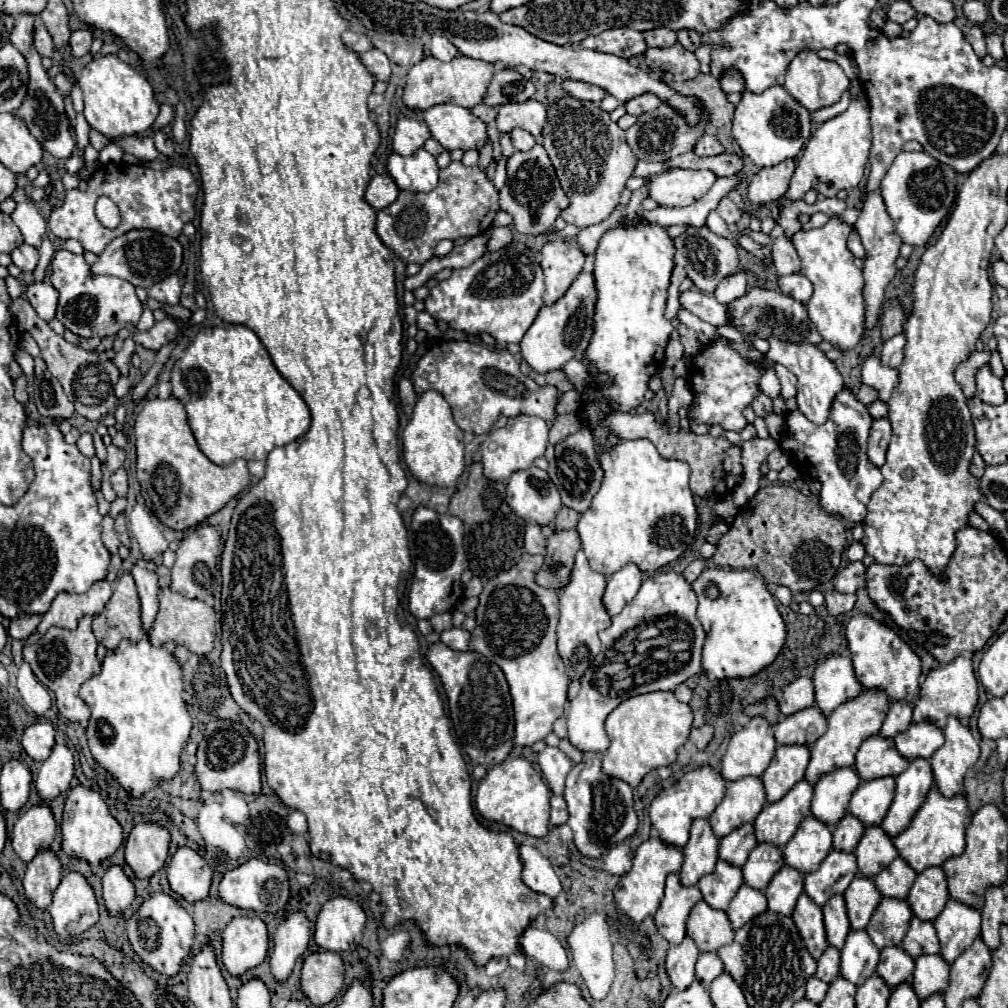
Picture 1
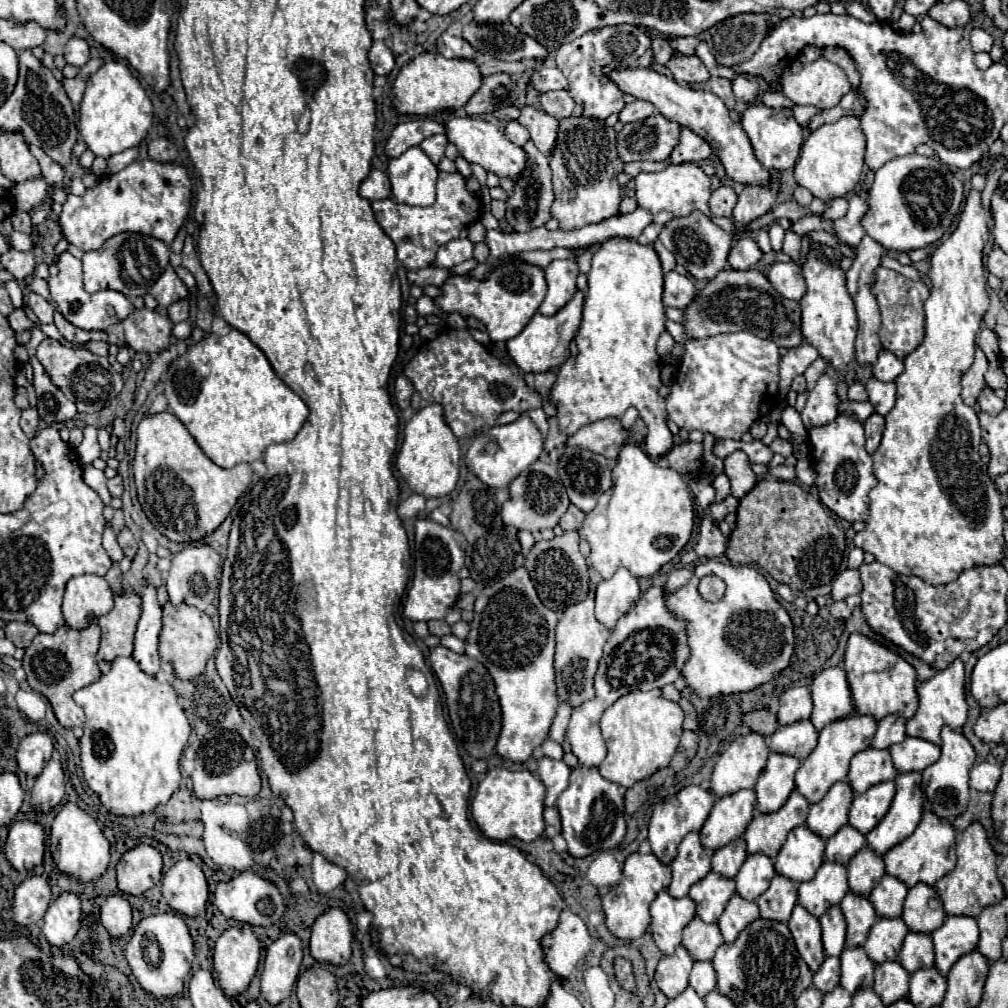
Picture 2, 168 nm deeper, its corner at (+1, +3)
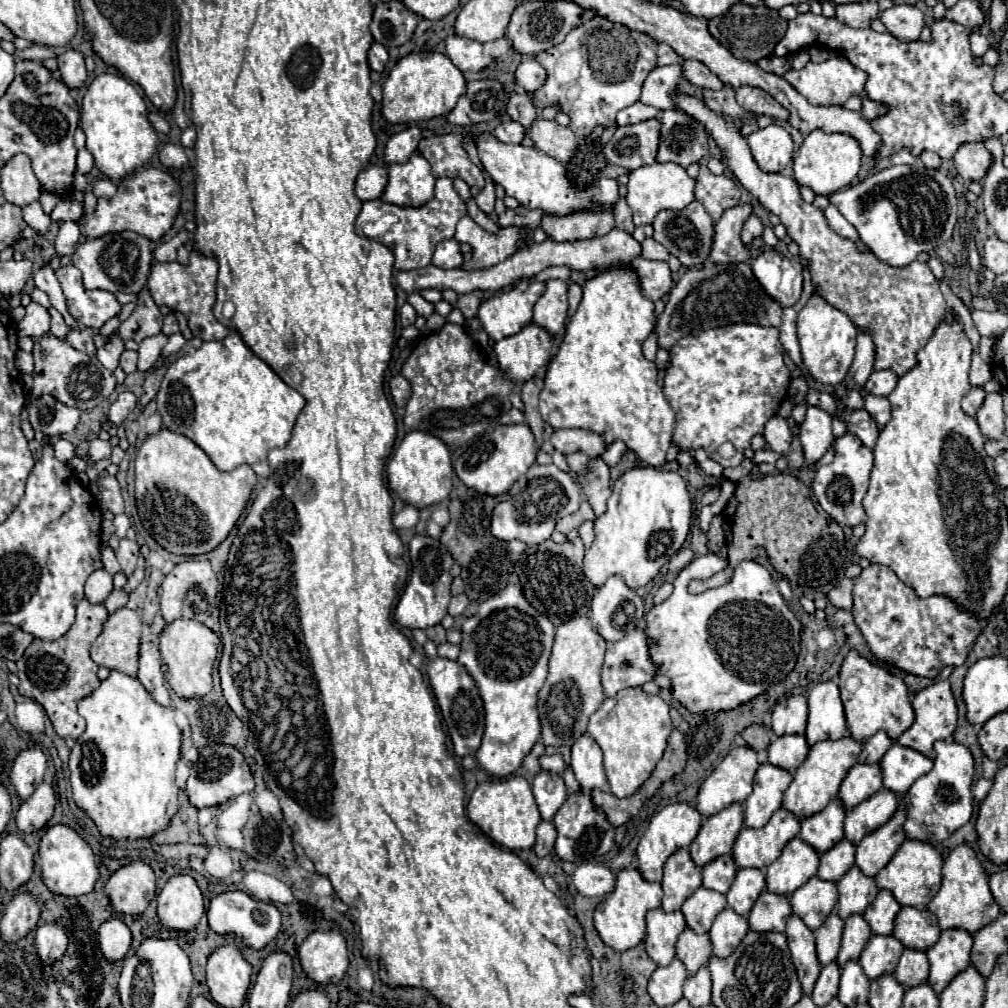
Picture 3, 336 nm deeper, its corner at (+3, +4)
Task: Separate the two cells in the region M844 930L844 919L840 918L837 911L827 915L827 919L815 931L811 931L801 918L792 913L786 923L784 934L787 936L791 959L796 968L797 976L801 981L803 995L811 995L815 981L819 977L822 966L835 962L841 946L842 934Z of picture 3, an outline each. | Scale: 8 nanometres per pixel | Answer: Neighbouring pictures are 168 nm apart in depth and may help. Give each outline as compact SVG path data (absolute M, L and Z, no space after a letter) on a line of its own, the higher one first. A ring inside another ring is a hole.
M833 911L827 915L827 919L824 920L823 924L814 931L817 958L819 958L822 966L837 960L843 930L844 919L840 918L837 911Z
M792 913L787 920L784 934L787 936L791 959L801 981L803 995L811 995L822 969L817 958L814 931L811 931L798 915Z

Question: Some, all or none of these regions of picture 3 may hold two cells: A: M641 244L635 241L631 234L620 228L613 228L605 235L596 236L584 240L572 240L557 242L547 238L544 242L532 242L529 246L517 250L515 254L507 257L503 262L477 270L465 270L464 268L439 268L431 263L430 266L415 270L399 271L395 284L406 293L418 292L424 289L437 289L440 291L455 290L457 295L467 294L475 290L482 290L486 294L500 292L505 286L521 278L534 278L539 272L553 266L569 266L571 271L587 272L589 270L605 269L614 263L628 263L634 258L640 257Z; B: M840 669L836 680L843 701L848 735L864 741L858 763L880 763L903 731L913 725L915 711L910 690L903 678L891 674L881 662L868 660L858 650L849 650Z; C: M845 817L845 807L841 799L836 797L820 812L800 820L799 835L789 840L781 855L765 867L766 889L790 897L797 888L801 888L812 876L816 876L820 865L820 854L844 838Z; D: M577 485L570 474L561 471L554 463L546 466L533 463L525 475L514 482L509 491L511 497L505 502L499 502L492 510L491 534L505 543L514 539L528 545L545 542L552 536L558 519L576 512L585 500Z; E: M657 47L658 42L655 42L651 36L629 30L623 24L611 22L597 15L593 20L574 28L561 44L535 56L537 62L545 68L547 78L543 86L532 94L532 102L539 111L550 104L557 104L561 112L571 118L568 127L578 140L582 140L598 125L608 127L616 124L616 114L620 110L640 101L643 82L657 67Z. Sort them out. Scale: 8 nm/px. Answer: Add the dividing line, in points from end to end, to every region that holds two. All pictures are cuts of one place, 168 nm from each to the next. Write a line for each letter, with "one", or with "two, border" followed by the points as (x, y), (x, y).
A: one
B: two, border (864, 741), (879, 729), (883, 729), (895, 741)
C: two, border (798, 836), (812, 845), (819, 855)
D: one
E: one

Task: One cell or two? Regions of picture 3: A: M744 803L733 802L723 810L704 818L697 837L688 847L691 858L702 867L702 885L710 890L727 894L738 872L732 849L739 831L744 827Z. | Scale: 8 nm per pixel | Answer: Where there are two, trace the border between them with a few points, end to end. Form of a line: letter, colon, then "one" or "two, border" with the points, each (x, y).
A: two, border (731, 853), (721, 853), (702, 867)

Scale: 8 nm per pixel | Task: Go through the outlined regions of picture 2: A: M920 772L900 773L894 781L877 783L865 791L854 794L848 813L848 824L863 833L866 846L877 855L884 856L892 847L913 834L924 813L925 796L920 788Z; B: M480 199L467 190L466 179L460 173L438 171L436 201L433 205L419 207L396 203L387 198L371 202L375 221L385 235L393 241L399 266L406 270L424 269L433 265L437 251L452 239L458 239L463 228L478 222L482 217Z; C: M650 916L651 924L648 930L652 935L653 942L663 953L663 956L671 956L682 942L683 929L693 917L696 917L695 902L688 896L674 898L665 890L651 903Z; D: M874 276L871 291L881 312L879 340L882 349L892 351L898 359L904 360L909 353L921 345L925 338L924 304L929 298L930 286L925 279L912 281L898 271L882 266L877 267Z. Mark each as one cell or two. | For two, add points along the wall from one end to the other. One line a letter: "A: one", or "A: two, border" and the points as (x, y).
A: two, border (894, 781), (895, 791), (886, 813), (865, 835)
B: one
C: one
D: one

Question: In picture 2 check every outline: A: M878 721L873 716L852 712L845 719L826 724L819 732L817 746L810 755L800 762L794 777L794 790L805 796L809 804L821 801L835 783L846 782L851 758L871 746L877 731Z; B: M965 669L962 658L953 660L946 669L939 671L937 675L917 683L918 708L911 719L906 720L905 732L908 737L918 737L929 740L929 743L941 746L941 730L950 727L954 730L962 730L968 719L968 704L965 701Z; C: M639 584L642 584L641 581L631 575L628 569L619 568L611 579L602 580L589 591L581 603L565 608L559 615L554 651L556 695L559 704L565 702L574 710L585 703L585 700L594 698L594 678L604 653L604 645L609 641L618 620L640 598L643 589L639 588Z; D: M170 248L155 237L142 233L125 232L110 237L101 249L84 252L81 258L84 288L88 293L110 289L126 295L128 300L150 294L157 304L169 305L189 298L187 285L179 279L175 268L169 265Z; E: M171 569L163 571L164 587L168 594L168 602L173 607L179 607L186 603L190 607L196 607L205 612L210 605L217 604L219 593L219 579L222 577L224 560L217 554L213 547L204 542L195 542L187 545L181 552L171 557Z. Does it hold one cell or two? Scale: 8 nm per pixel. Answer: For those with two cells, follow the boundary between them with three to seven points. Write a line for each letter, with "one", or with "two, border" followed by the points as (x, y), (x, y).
A: one
B: one
C: two, border (594, 589), (594, 616), (611, 630)
D: two, border (169, 266), (149, 287), (149, 293)
E: one

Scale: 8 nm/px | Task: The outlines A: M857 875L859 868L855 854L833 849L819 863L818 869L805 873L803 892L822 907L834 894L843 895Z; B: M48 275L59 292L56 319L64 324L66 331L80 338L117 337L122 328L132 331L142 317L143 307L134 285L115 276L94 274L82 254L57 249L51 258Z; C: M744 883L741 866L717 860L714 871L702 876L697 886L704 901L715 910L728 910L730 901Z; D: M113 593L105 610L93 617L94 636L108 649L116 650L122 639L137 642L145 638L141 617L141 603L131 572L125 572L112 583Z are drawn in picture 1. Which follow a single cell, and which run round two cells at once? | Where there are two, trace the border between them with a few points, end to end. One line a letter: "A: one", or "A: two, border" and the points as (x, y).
A: one
B: one
C: one
D: one

